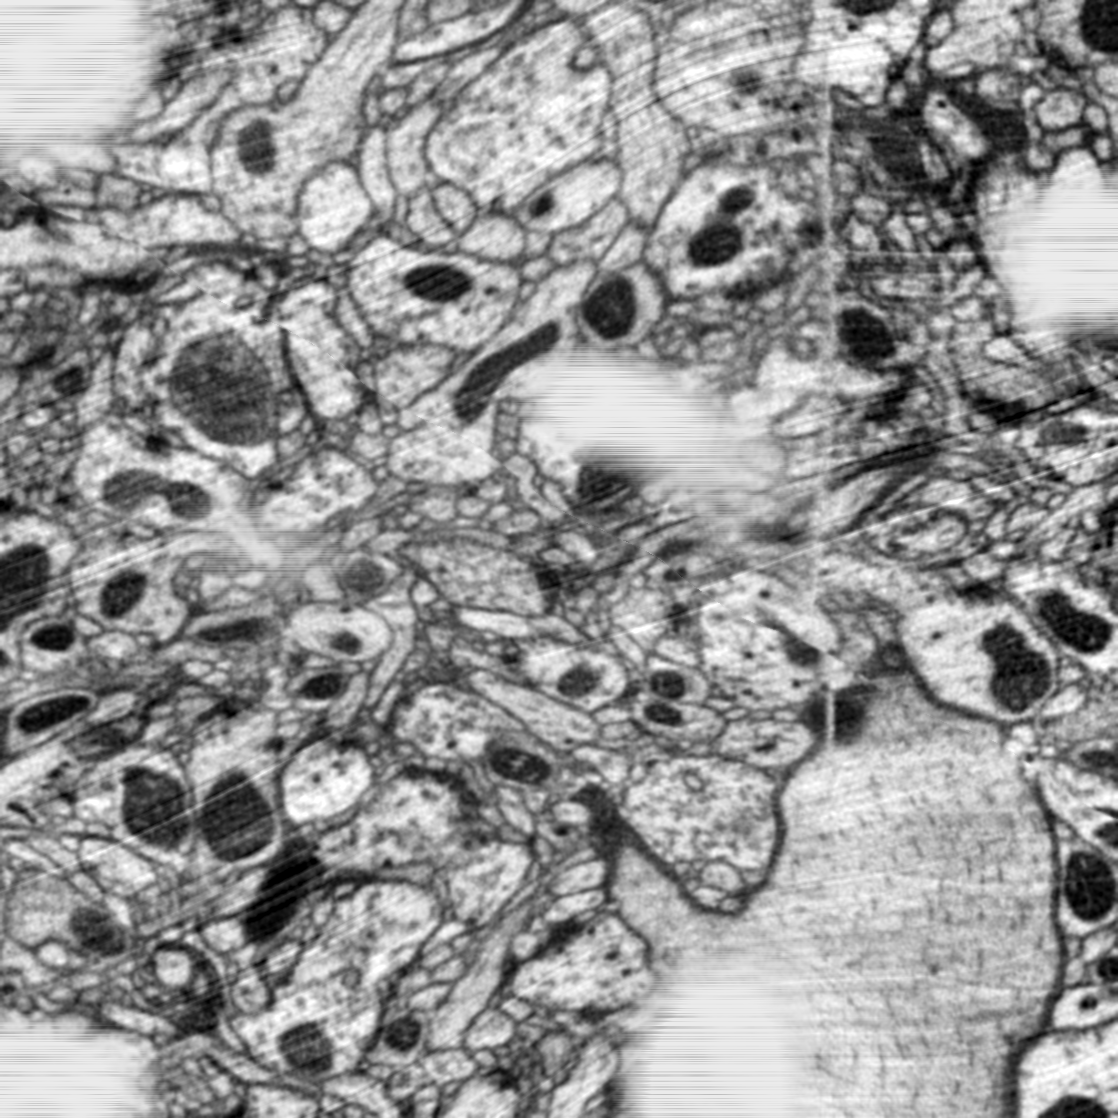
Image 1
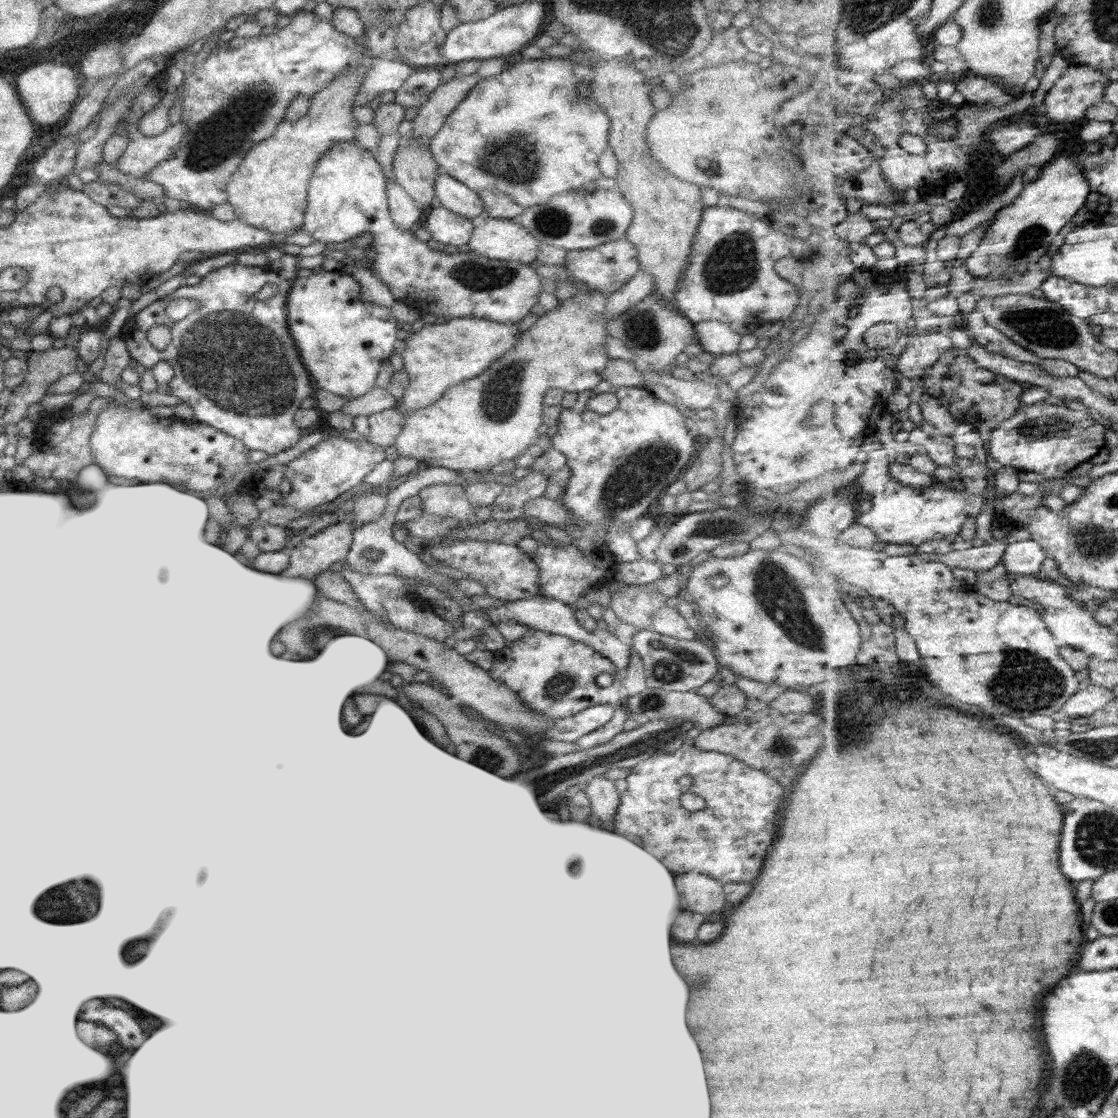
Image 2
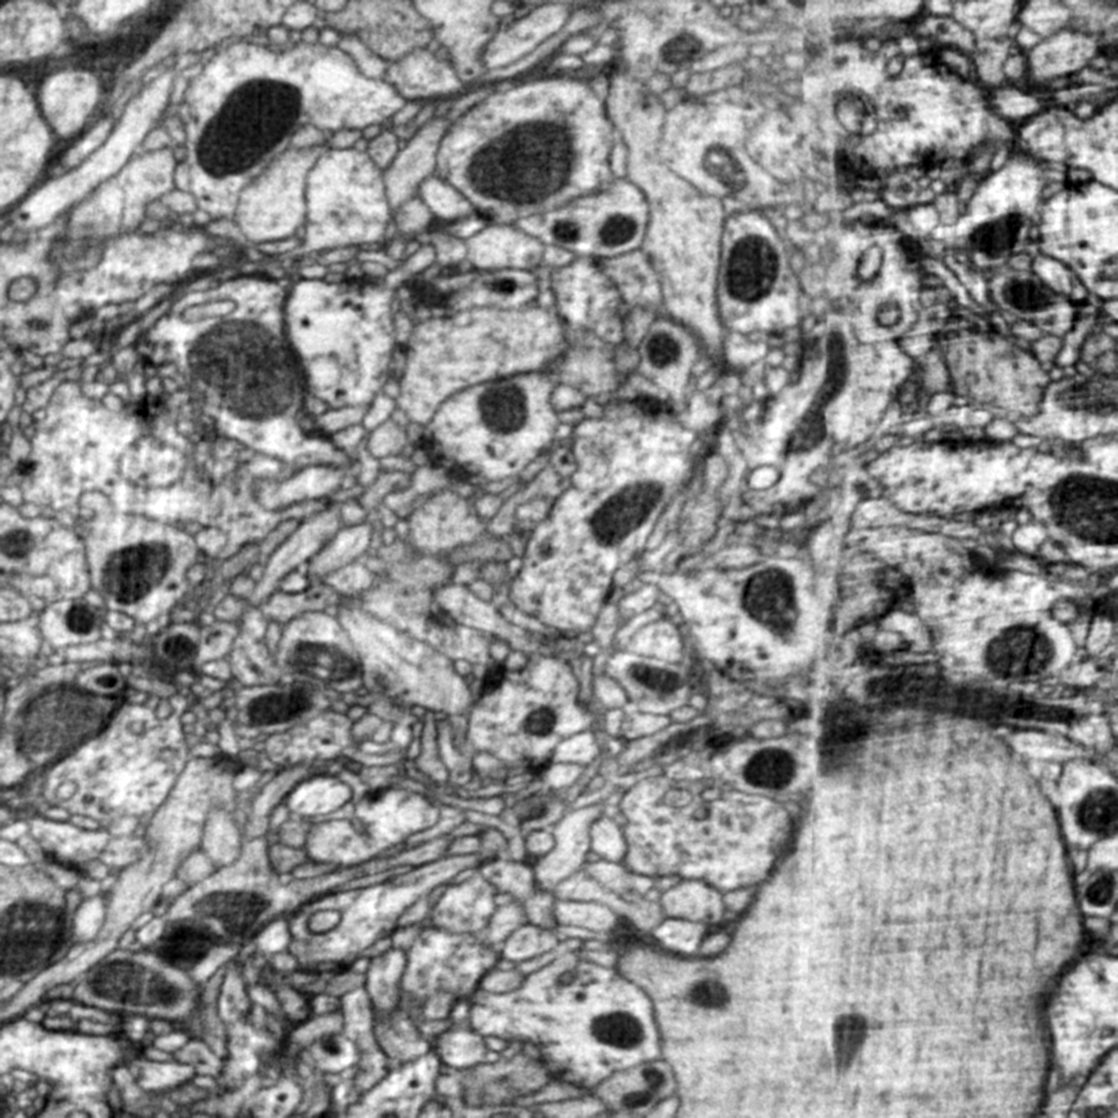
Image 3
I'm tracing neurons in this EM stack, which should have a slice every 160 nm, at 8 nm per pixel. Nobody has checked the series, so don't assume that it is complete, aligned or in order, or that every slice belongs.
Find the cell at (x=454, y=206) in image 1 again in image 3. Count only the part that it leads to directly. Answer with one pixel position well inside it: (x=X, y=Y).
(x=445, y=203)

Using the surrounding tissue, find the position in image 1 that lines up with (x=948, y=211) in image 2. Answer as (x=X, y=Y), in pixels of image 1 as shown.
(x=956, y=209)

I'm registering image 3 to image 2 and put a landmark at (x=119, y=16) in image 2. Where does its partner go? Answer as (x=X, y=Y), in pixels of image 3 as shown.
(x=136, y=19)

